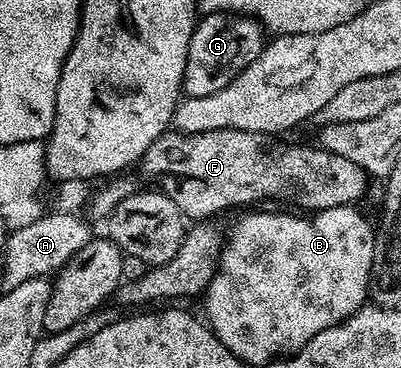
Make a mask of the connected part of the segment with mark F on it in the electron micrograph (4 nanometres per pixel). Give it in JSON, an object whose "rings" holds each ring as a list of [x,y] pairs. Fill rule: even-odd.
{"rings":[[[233,128],[196,134],[168,132],[153,140],[153,144],[149,144],[149,148],[143,153],[141,167],[143,166],[144,176],[151,181],[148,183],[158,184],[162,193],[167,194],[173,204],[177,204],[177,208],[187,220],[211,220],[216,217],[214,214],[219,214],[222,210],[231,210],[234,206],[247,208],[252,204],[262,203],[259,202],[262,198],[288,198],[293,205],[300,206],[295,208],[303,212],[355,206],[362,200],[369,176],[357,164],[353,164],[353,160],[345,160],[345,156],[337,156],[333,151],[324,150],[318,144],[275,146],[272,150],[266,150],[263,142],[264,135]]]}

